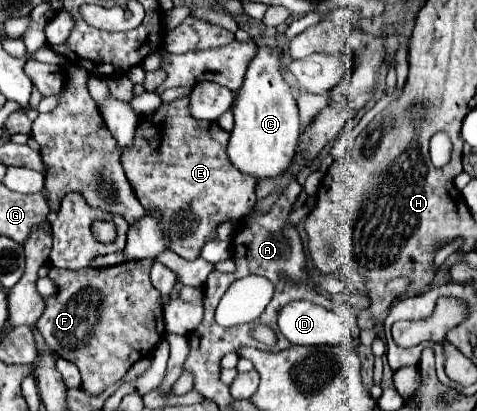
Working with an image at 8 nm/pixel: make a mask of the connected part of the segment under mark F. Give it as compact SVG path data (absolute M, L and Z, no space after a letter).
M127 261L107 269L91 269L83 267L81 271L69 269L49 269L49 279L57 285L57 295L45 297L45 311L37 321L37 327L47 343L59 357L71 361L81 371L81 389L87 395L101 395L105 387L119 383L129 367L151 353L161 341L161 325L163 325L163 307L161 295L155 291L149 279L153 261Z

